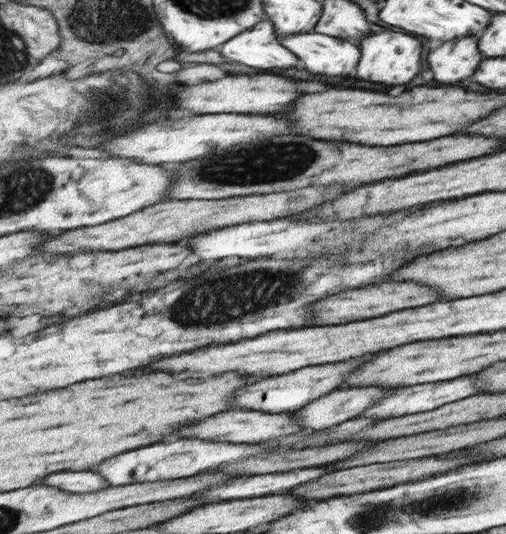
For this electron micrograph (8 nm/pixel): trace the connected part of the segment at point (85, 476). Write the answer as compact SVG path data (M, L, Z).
M92 471L54 473L44 483L60 487L64 491L72 491L72 493L94 493L94 491L102 491L104 487L110 485L110 483L106 483L106 479L102 475L92 473Z

